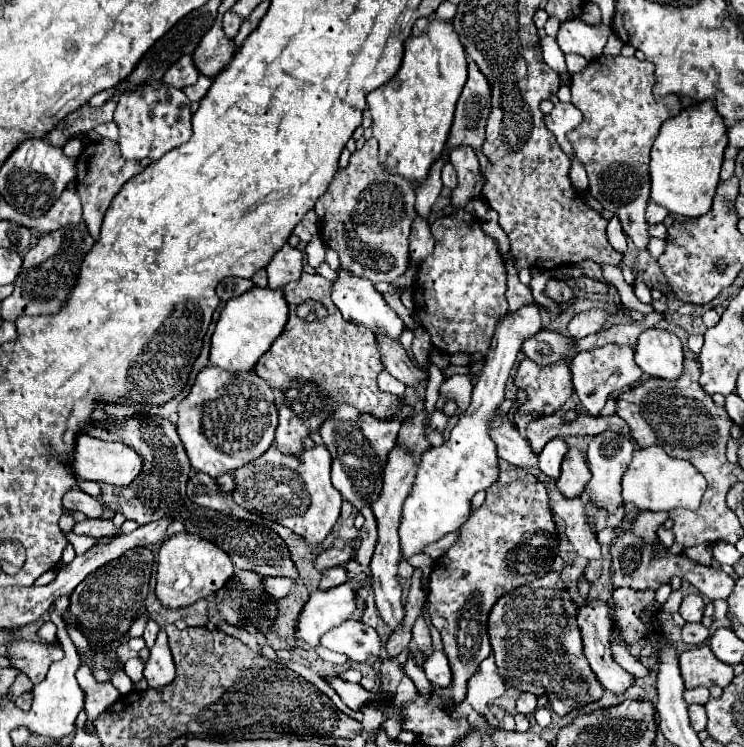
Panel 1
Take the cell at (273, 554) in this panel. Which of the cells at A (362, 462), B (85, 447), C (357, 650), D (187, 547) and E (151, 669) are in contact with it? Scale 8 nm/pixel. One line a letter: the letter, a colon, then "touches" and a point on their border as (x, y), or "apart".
A: apart
B: touches (137, 476)
C: apart
D: touches (214, 544)
E: apart

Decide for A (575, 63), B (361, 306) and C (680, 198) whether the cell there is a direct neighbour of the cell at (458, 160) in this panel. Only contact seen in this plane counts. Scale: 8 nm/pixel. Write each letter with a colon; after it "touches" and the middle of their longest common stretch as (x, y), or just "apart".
A: apart
B: apart
C: apart

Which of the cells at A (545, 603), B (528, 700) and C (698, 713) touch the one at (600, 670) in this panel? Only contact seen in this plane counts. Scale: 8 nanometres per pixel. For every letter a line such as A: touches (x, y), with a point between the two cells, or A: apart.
A: touches (584, 651)
B: apart
C: apart

